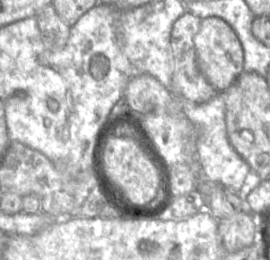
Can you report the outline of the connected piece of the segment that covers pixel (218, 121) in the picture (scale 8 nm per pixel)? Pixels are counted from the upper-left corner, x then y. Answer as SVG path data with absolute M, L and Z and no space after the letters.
M218 92L205 103L195 103L180 98L181 110L190 120L197 132L197 156L203 170L203 175L215 183L220 183L229 190L239 193L247 173L251 170L248 163L236 152L230 144L225 121L225 96Z

